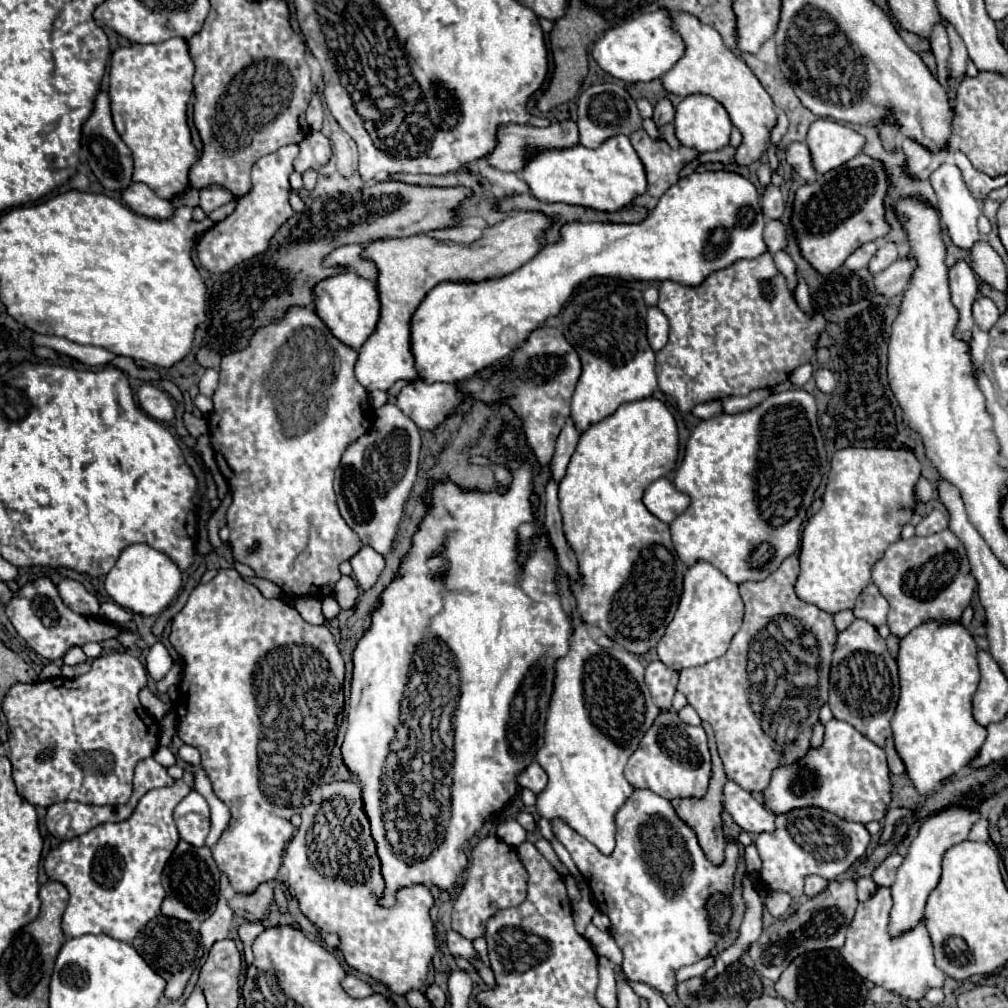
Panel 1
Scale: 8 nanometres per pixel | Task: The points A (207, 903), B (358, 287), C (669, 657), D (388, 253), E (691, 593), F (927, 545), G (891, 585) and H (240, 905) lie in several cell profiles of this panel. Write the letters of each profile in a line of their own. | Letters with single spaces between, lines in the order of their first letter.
A
B
C E
D
F G
H

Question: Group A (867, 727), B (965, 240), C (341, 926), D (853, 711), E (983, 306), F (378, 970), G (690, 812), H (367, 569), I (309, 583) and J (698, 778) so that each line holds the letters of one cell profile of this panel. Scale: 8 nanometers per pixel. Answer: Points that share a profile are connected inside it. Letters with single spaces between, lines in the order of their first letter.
A D
B
C F
E
G
H
I
J

